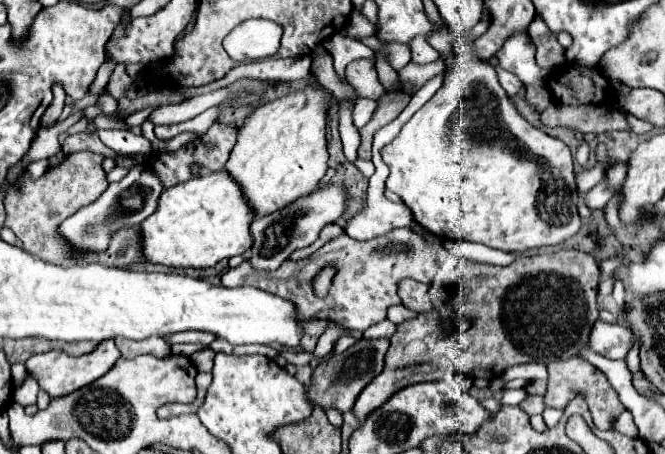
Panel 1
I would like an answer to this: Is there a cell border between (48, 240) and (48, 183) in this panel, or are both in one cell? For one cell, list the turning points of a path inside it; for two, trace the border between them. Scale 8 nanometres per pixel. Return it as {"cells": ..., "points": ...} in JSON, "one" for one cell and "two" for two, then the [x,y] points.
{"cells":"one","points":[[39,212]]}

